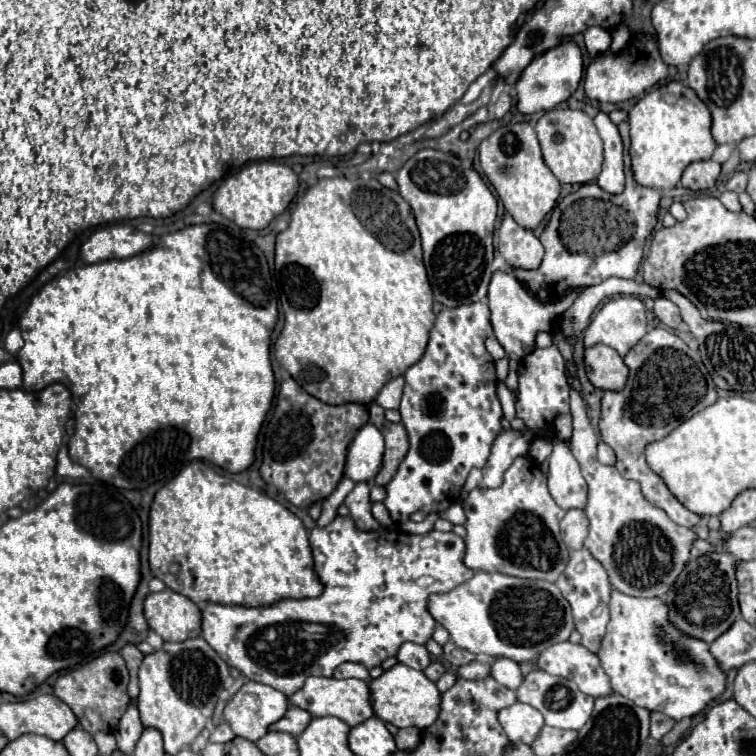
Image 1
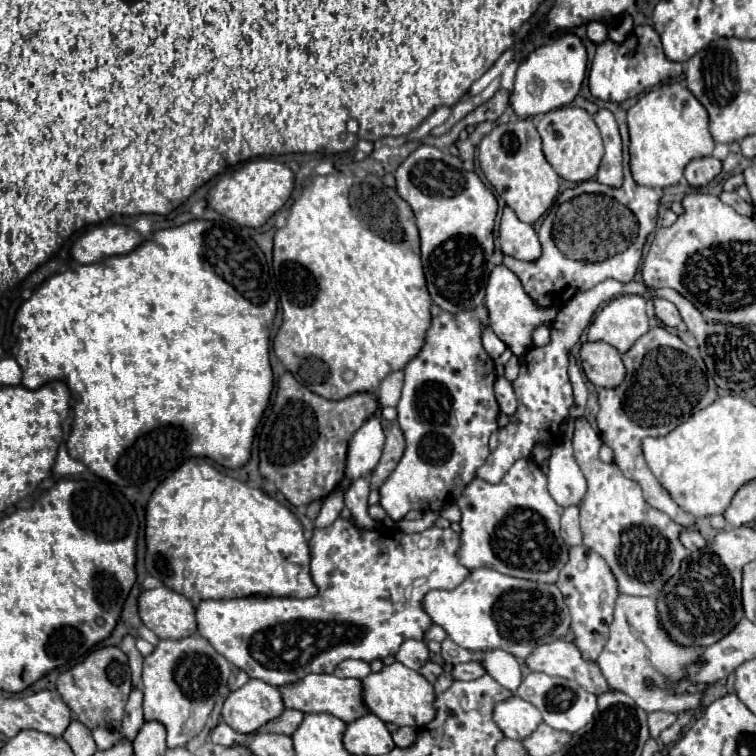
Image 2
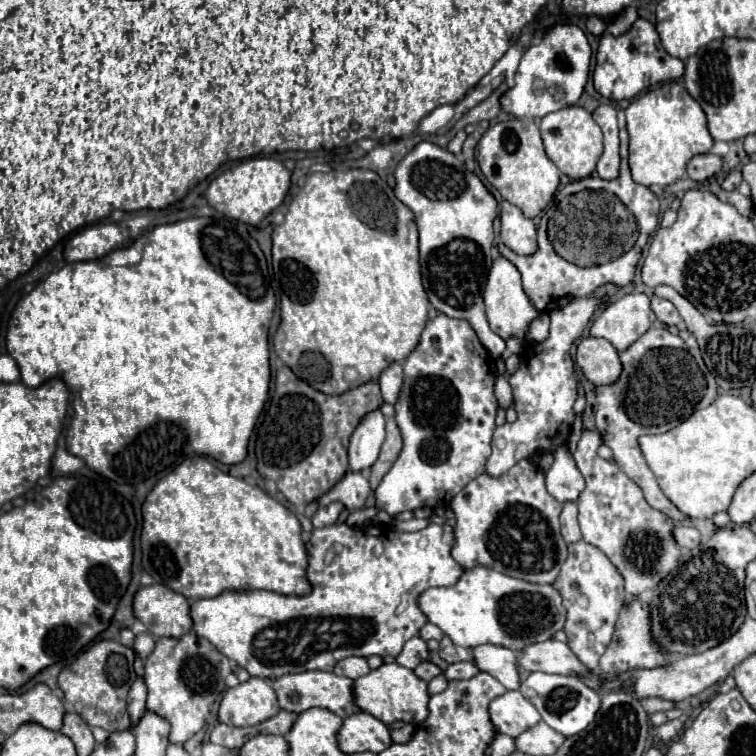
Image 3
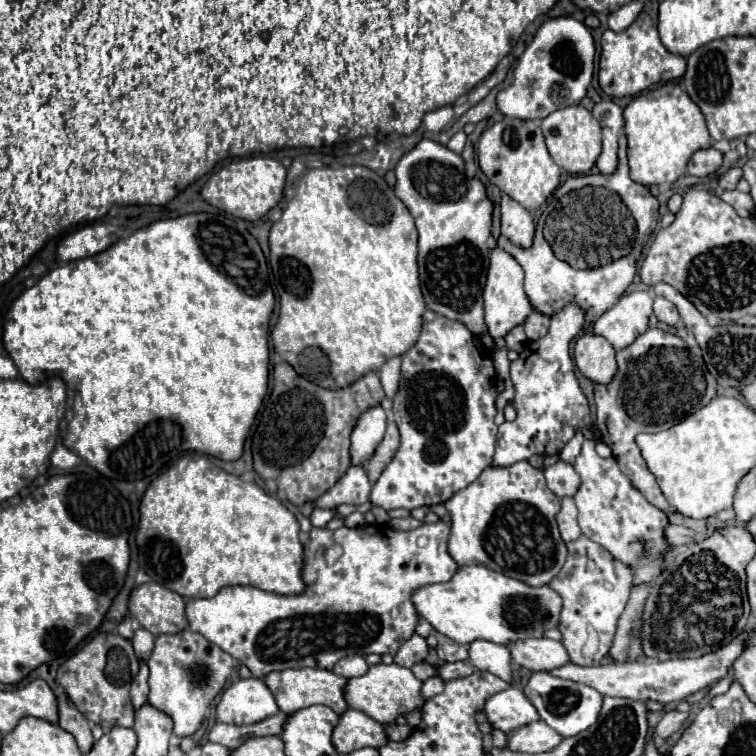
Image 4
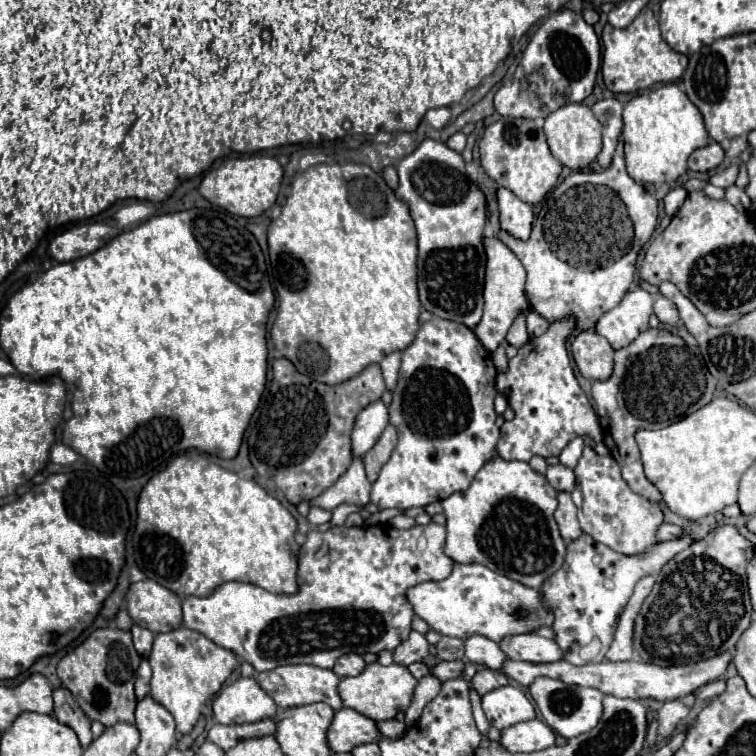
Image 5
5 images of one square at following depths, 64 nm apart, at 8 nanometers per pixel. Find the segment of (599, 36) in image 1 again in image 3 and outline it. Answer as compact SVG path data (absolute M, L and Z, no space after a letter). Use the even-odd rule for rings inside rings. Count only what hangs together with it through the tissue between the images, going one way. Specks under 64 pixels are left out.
M589 16L586 19L586 30L591 34L602 34L606 30L606 23L598 16Z

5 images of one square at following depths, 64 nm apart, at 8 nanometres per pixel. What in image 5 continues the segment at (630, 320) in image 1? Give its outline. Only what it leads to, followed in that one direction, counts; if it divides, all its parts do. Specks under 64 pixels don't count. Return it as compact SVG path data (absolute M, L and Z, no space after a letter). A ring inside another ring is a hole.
M642 288L626 292L622 302L604 314L596 332L604 336L614 350L628 346L640 332L648 330L648 320L652 316L652 296Z

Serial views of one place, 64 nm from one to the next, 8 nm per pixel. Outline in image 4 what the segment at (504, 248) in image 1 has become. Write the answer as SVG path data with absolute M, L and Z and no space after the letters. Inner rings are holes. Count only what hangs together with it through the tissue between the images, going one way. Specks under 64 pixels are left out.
M502 194L500 210L502 210L502 234L510 238L514 244L528 248L534 236L532 214L522 204L512 200L508 194Z

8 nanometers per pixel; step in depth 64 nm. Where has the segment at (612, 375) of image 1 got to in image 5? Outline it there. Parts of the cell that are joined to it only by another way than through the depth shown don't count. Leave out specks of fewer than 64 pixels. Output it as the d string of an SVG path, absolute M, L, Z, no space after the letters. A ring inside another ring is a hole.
M584 330L574 338L572 356L584 378L608 380L612 374L614 350L608 340L594 330Z

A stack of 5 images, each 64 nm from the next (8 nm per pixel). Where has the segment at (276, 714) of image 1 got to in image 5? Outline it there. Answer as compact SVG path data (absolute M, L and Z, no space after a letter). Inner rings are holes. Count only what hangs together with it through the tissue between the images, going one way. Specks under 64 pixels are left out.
M238 678L220 690L212 702L212 712L220 724L246 724L272 718L278 706L254 678Z

